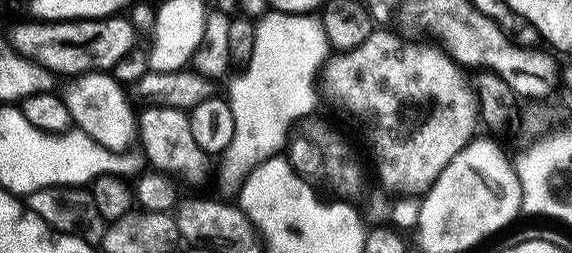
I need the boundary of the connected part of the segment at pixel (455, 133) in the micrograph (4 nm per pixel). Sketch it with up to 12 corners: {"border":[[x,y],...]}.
{"border":[[373,31],[322,89],[356,120],[379,184],[423,195],[478,102],[430,43]]}

